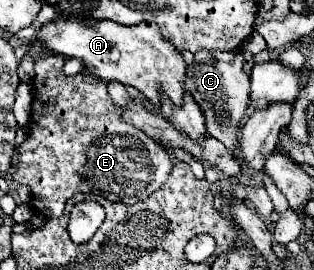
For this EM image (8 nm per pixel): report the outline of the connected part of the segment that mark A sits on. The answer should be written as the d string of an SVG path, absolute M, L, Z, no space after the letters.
M57 19L47 25L43 25L37 33L37 39L47 47L53 49L55 53L63 57L77 57L85 63L85 71L91 73L93 77L99 77L103 81L119 81L123 85L131 85L137 91L141 91L153 107L161 107L161 95L165 93L175 105L183 105L183 95L187 93L185 89L185 73L187 65L183 61L183 55L161 37L159 27L153 23L137 25L137 27L125 27L117 25L113 21L85 21L85 19Z

